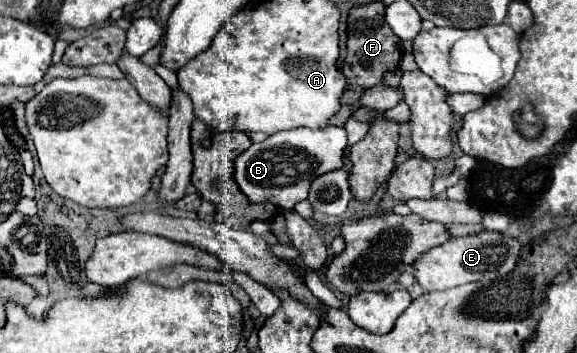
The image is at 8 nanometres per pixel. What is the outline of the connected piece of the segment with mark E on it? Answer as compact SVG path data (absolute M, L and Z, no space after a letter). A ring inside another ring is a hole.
M482 231L450 239L448 243L422 253L422 257L418 257L418 261L414 261L412 267L414 267L414 279L424 291L432 289L444 291L458 285L466 285L470 281L486 283L496 277L504 277L514 269L518 257L520 257L520 243L516 239L508 237L502 231Z

